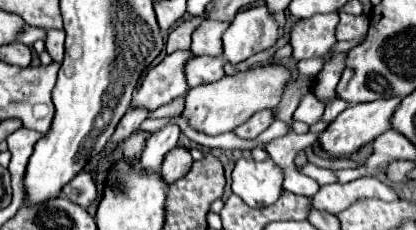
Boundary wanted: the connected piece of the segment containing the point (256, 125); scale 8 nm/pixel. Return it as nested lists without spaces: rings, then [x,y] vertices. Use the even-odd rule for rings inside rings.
[[[263,110],[263,112],[257,112],[255,116],[251,116],[251,118],[249,118],[247,122],[243,122],[241,126],[237,126],[233,132],[235,132],[239,138],[253,140],[253,138],[257,138],[271,122],[273,122],[273,112],[271,112],[271,110]]]

